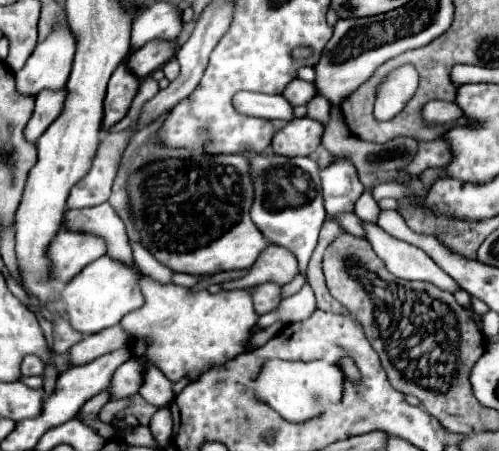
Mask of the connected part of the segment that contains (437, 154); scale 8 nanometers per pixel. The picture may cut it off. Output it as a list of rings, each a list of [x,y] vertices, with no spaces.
[[[436,138],[432,142],[420,142],[418,144],[418,154],[416,158],[408,164],[410,174],[420,174],[424,168],[436,168],[436,166],[446,166],[448,160],[452,158],[446,142],[442,138]]]

